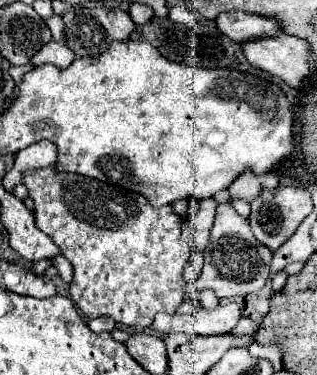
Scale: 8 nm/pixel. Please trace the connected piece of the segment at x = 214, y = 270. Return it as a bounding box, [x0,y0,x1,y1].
[195,201,273,299]

